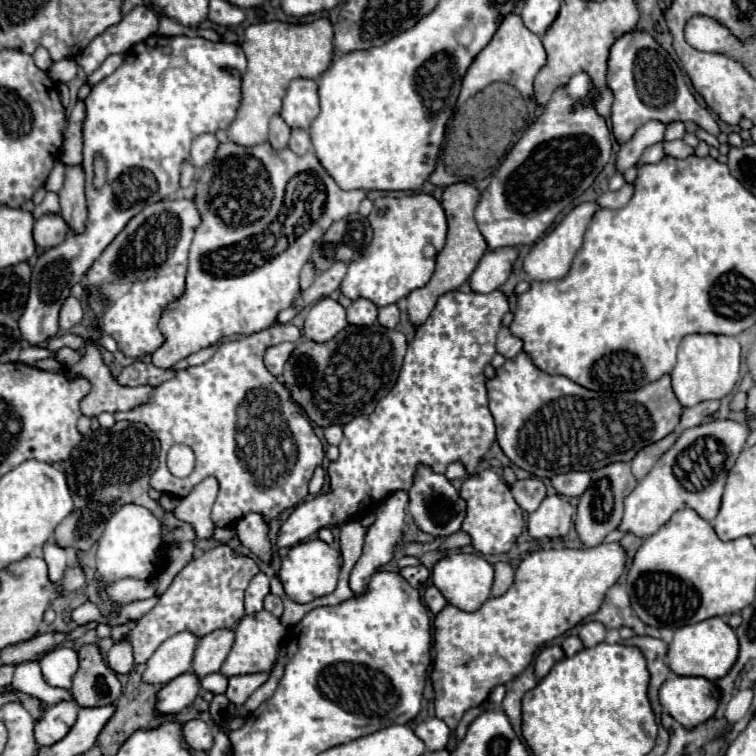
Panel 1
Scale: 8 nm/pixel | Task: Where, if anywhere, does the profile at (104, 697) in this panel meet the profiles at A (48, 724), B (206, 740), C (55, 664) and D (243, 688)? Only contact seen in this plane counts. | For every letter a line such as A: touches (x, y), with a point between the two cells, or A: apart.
A: touches (75, 702)
B: apart
C: touches (75, 672)
D: apart

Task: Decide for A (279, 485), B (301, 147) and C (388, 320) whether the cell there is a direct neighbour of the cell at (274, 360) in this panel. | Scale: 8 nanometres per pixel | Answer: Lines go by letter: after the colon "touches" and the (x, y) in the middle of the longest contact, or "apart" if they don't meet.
A: touches (265, 352)
B: apart
C: apart

